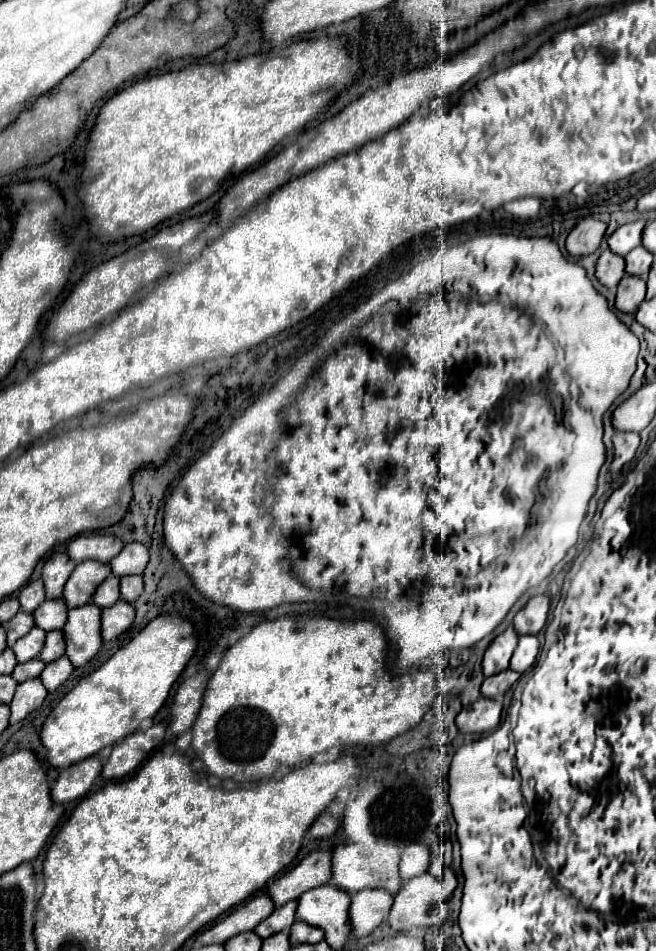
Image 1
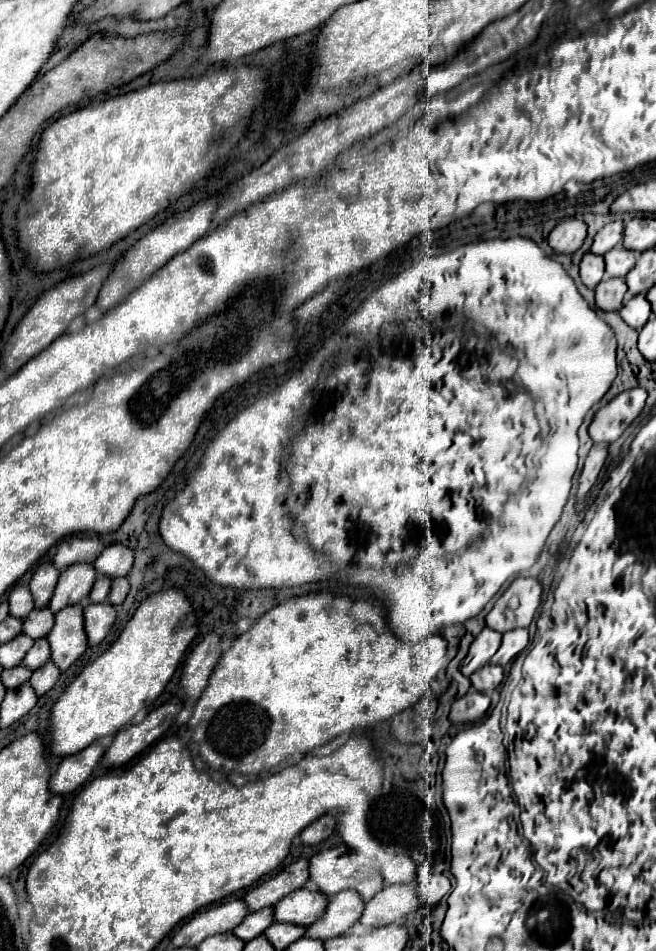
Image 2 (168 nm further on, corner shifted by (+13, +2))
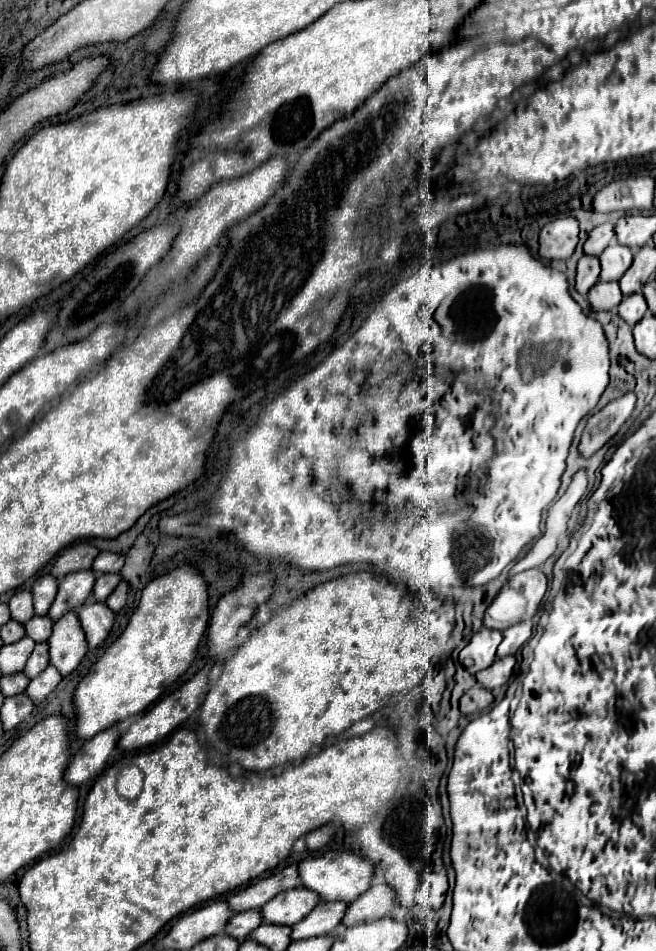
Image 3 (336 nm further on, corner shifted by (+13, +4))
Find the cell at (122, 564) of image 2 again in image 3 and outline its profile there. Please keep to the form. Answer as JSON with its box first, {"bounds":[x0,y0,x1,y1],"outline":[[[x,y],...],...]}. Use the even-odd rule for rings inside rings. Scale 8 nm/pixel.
{"bounds":[92,551,124,575],"outline":[[[102,551],[102,553],[94,559],[92,571],[94,571],[96,575],[102,575],[102,573],[120,573],[122,565],[124,565],[124,555],[112,553],[112,551]]]}

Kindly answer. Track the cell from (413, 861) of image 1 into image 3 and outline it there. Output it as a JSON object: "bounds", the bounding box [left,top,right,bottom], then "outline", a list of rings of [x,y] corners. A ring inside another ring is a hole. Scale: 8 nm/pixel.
{"bounds":[384,865,418,905],"outline":[[[392,865],[384,871],[384,877],[386,877],[386,883],[396,889],[400,905],[408,905],[418,887],[418,871],[414,867]]]}

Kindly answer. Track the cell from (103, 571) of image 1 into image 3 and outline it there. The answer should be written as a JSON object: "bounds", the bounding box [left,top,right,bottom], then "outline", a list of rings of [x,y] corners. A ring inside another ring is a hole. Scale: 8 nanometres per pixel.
{"bounds":[48,571,96,621],"outline":[[[74,571],[74,573],[66,575],[60,581],[58,595],[48,611],[48,617],[52,621],[58,621],[58,617],[62,617],[62,613],[78,609],[92,593],[94,581],[96,581],[96,577],[92,571]]]}

